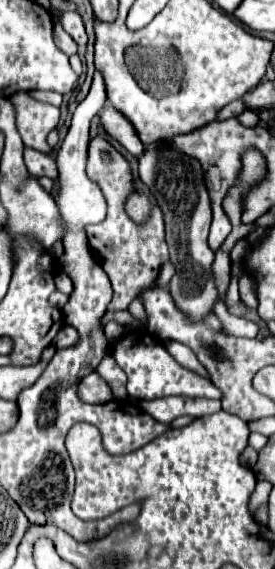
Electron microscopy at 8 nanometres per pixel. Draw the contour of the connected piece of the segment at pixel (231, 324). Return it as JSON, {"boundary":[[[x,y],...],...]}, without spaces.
{"boundary":[[[217,302],[213,312],[221,318],[223,322],[223,328],[227,334],[233,334],[233,336],[243,336],[243,338],[255,338],[257,332],[259,332],[259,324],[251,322],[251,320],[245,320],[245,318],[237,318],[237,316],[231,316],[225,308],[223,302]]]}

